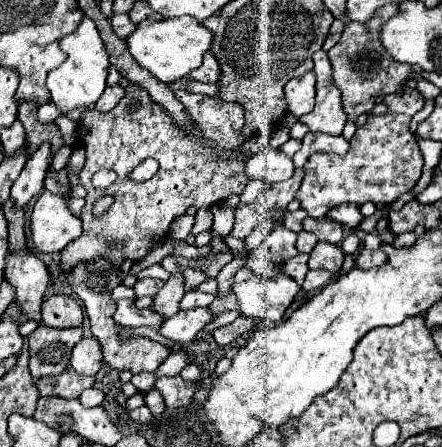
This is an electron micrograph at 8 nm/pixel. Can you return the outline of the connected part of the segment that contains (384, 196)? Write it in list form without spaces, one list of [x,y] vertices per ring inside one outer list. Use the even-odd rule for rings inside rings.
[[[404,86],[398,92],[384,96],[384,102],[390,108],[388,114],[370,116],[350,140],[348,154],[339,156],[318,152],[308,158],[304,164],[302,184],[294,196],[308,216],[322,218],[332,206],[342,202],[390,204],[418,182],[424,160],[418,150],[418,142],[410,132],[410,120],[418,110],[422,110],[424,96],[416,88]]]

